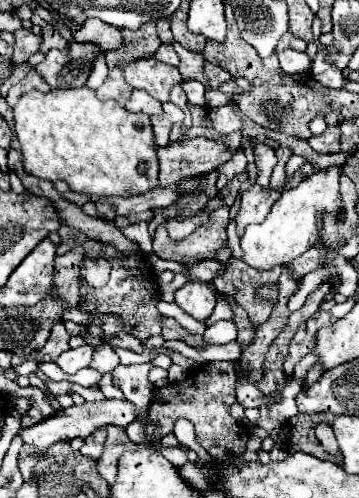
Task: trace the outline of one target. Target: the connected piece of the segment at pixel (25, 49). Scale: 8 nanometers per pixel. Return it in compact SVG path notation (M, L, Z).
M19 29L15 33L15 53L13 53L13 65L25 63L33 53L39 51L43 37L35 35L31 29Z

